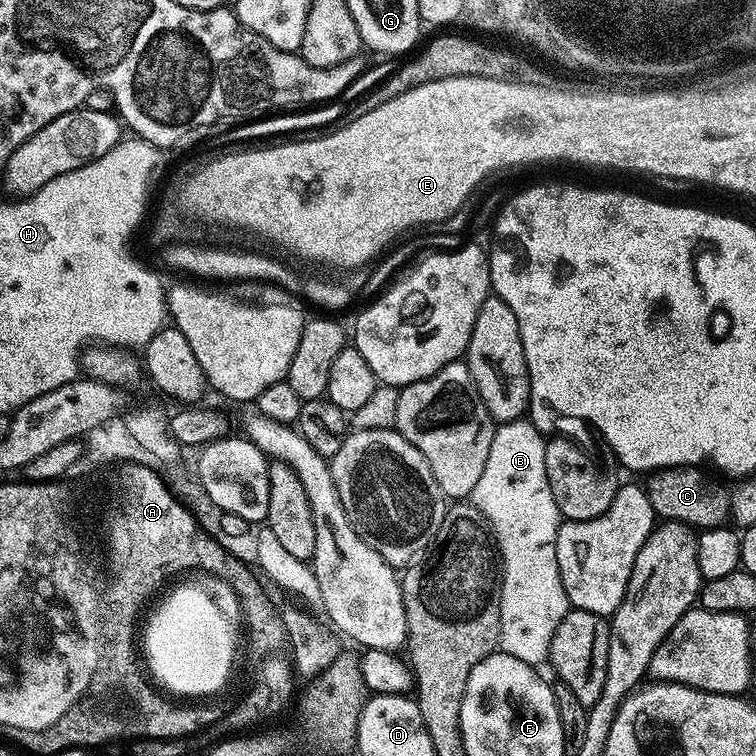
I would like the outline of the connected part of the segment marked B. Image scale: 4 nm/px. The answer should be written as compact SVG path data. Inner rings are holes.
M528 418L497 423L486 467L482 469L482 478L478 478L478 486L474 486L470 497L471 503L492 525L492 535L502 561L499 651L533 666L540 666L543 660L545 663L549 659L548 651L552 646L554 632L570 611L556 553L556 539L562 517L554 502L554 494L550 494L550 482L546 482L546 440L540 437L540 431Z

